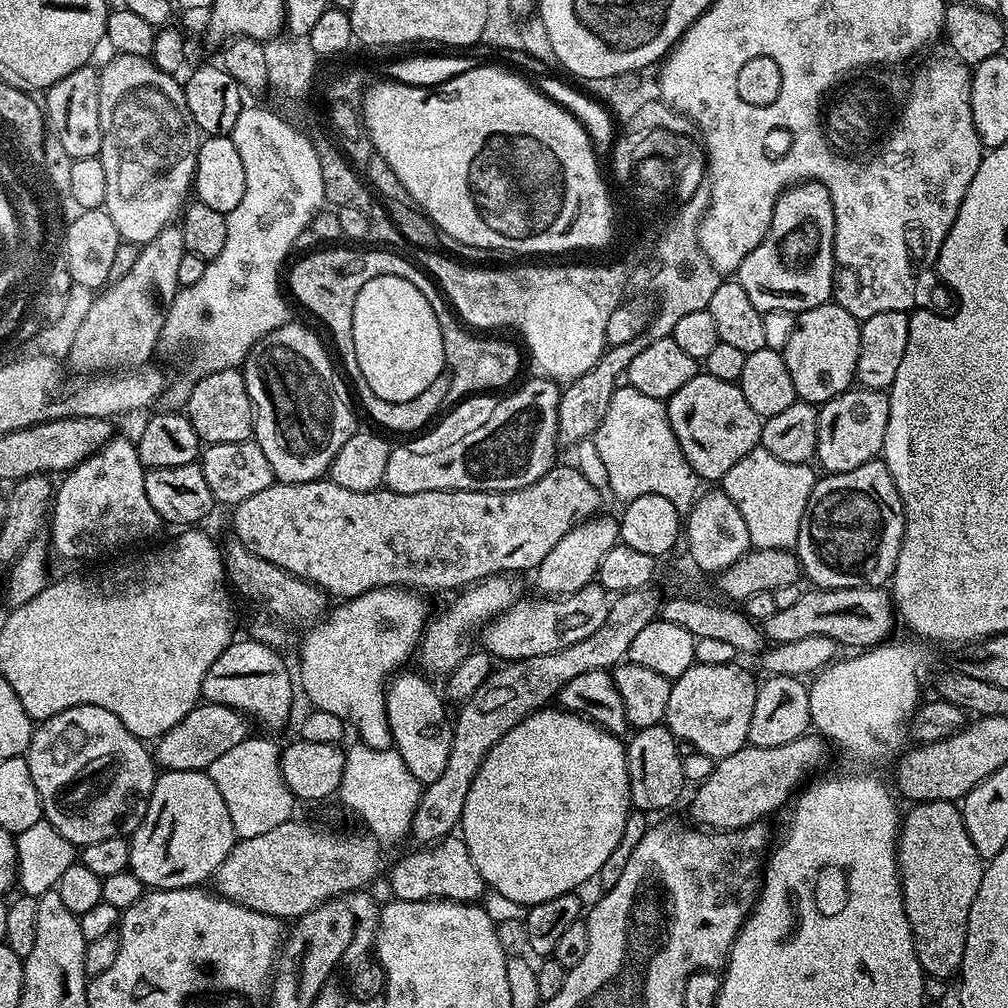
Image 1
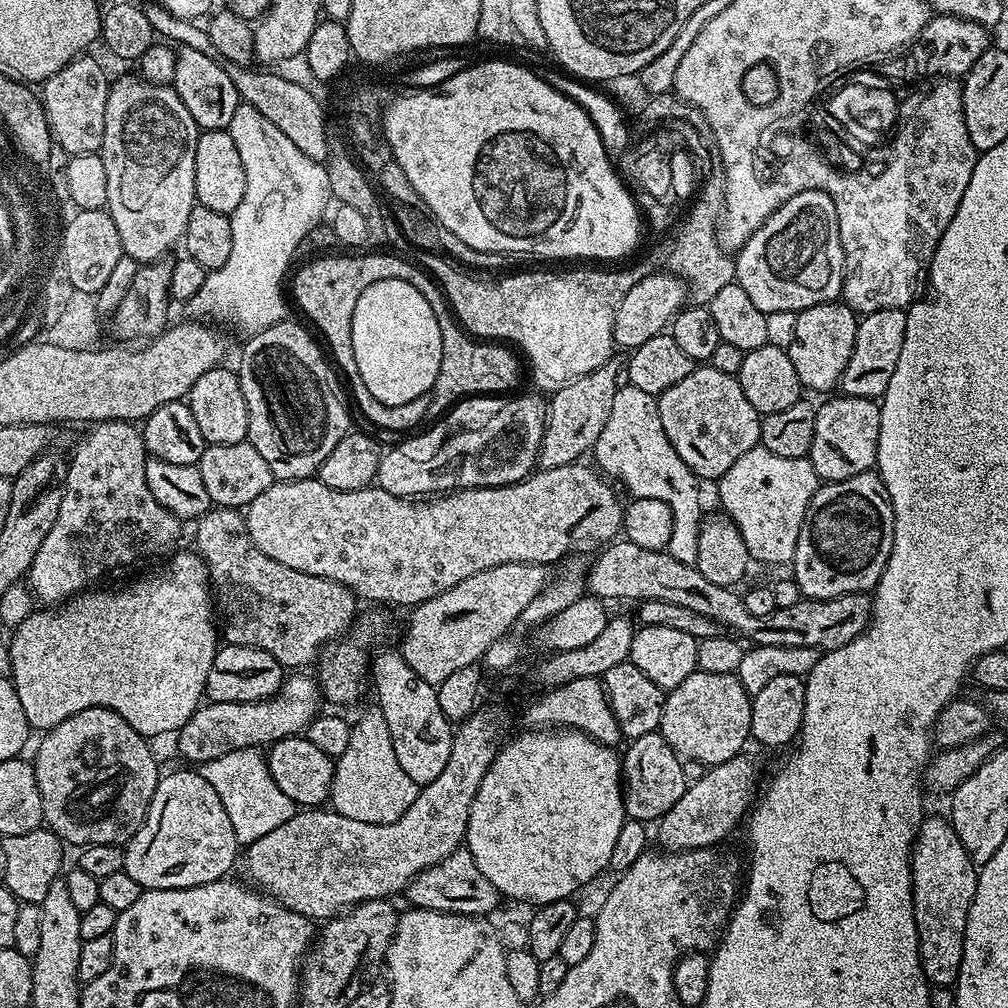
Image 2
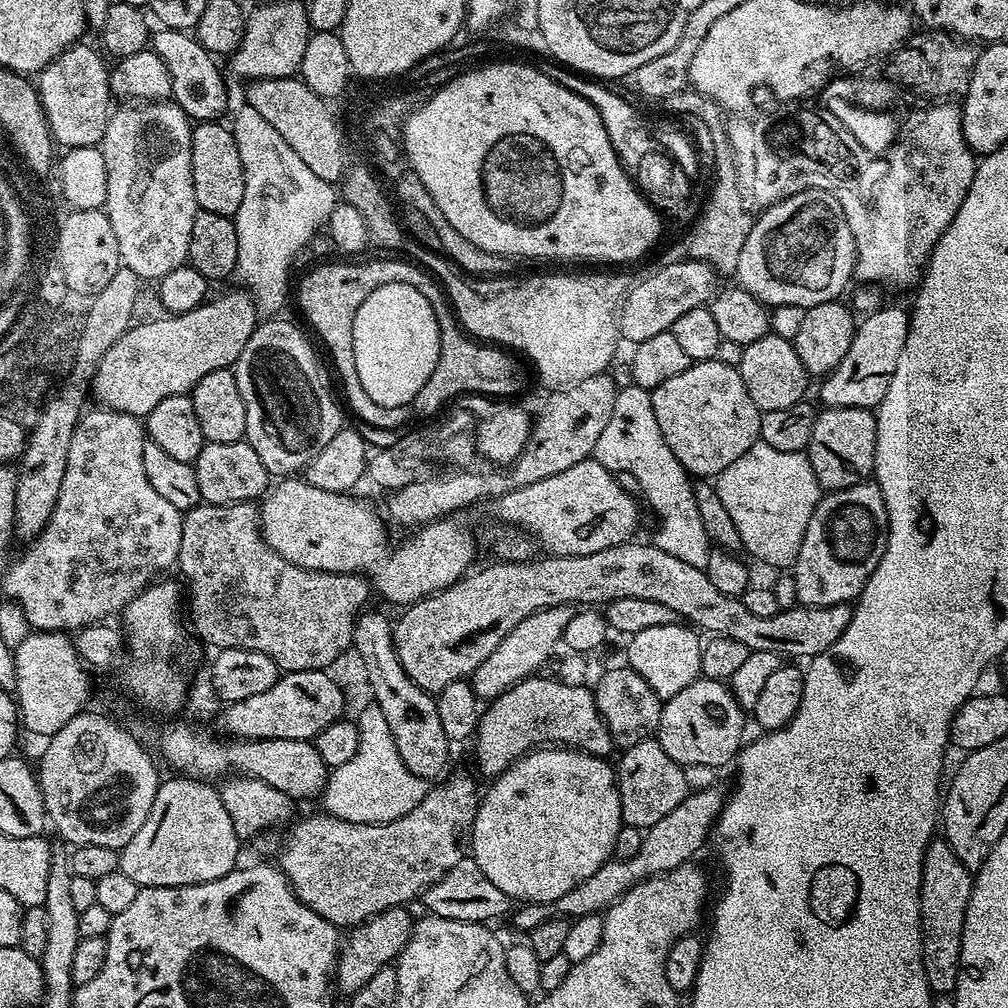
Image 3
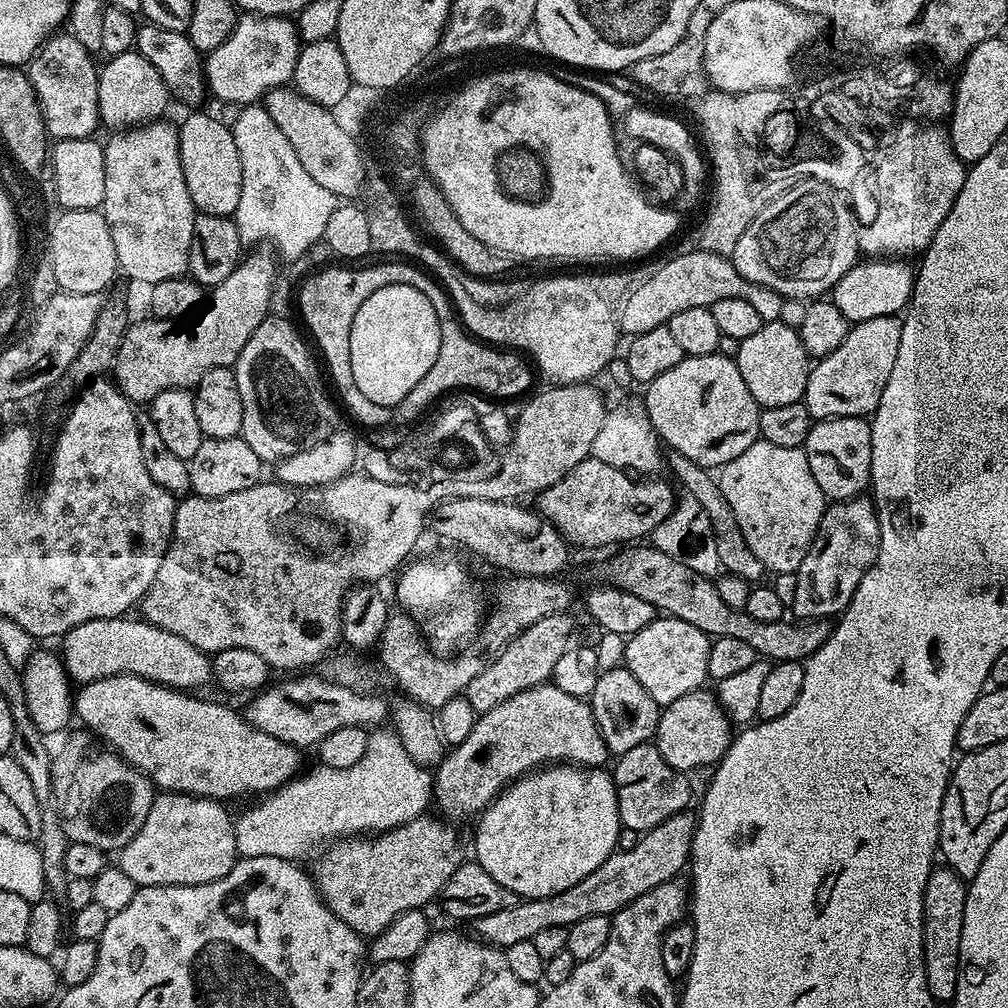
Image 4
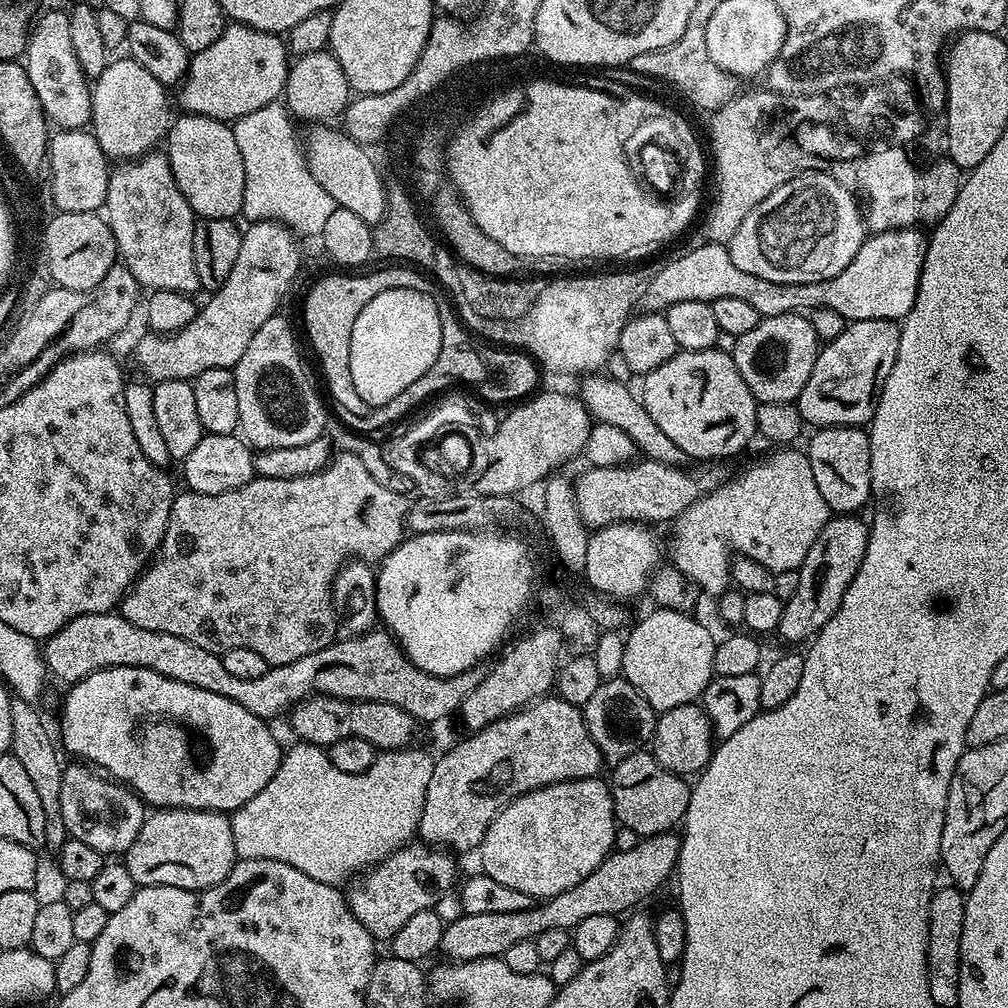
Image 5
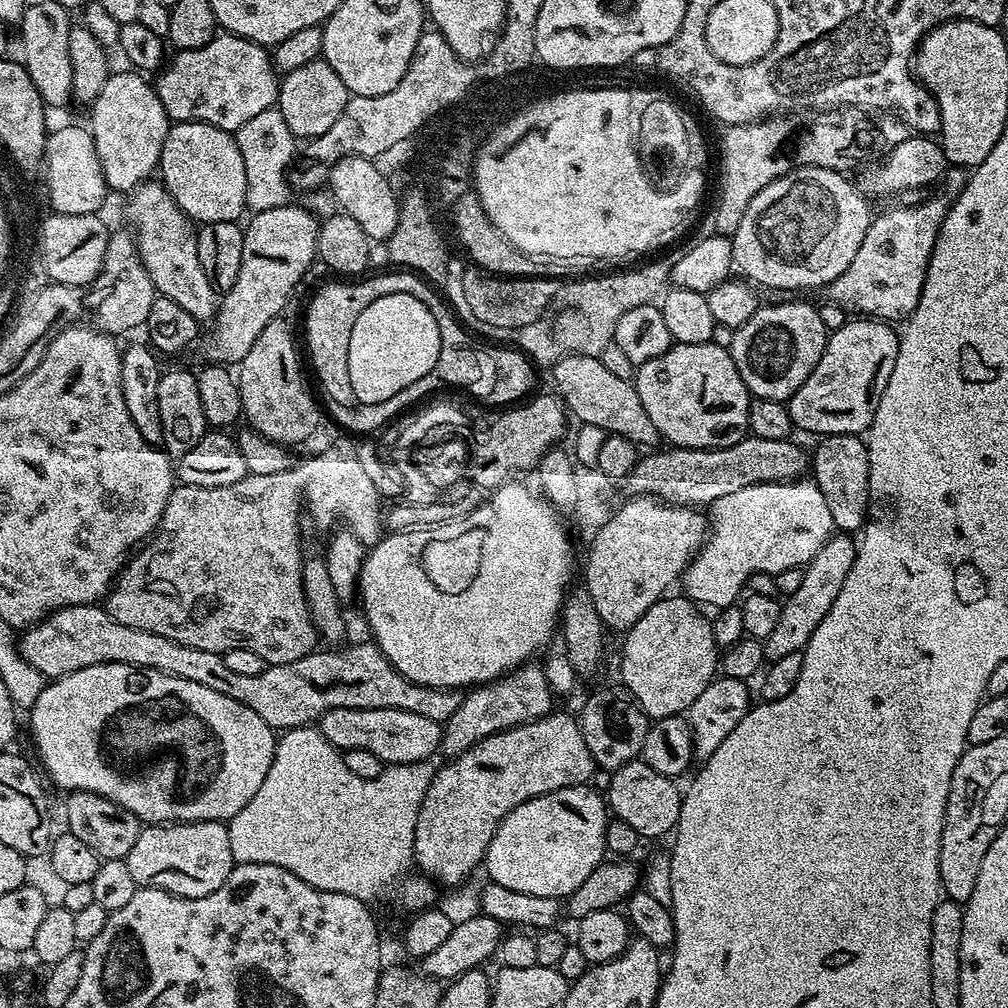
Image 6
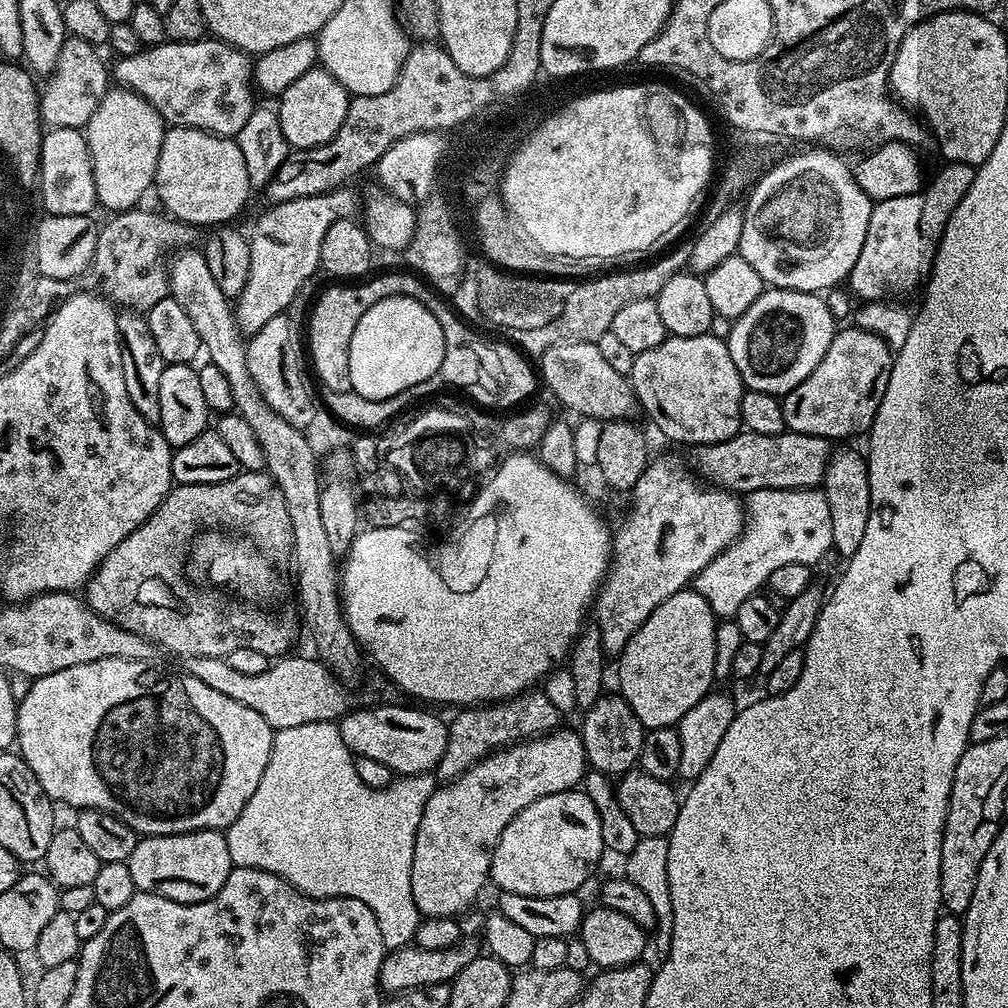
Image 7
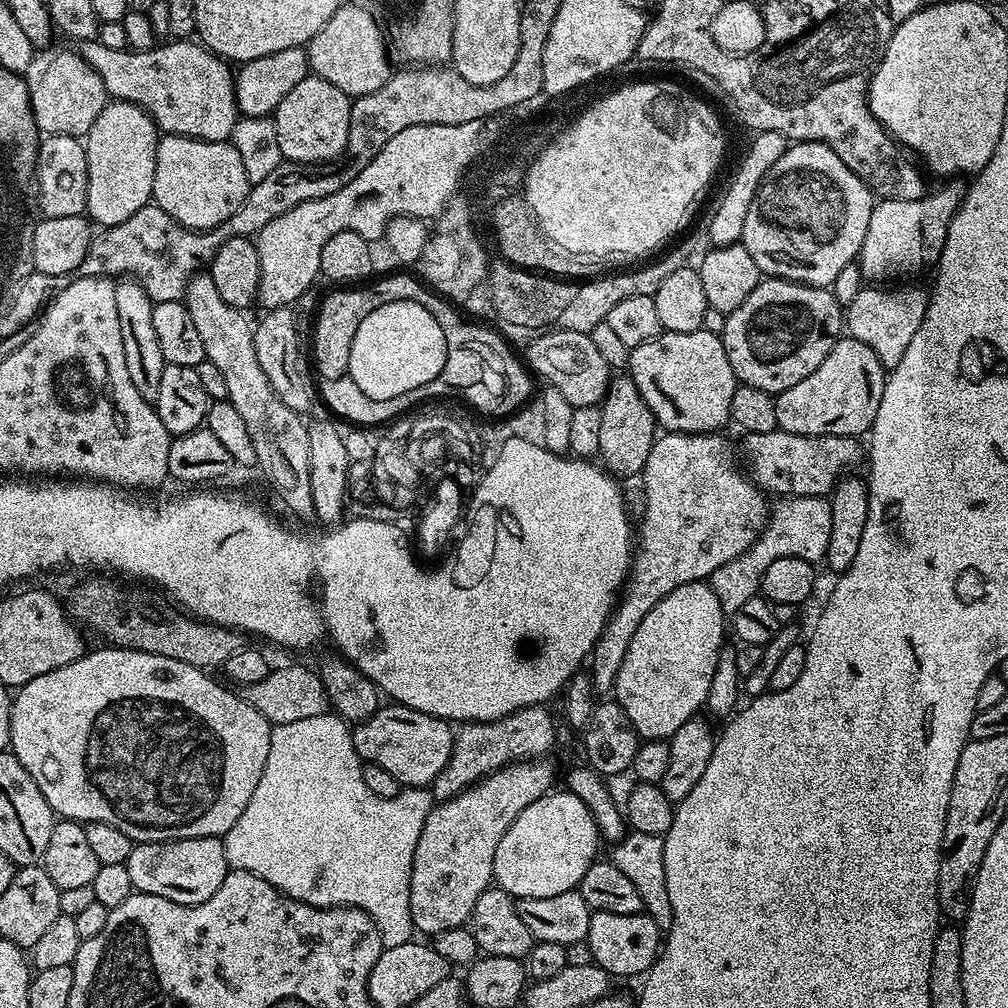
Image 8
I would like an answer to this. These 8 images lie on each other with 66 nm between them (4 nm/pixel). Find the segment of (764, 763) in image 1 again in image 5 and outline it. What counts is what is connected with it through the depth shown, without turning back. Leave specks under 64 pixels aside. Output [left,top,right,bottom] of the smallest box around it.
[439,831,680,962]

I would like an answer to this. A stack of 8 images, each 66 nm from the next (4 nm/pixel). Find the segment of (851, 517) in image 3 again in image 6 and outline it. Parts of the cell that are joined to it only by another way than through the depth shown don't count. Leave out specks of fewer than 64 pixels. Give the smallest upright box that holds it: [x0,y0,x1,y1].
[763,534,857,661]

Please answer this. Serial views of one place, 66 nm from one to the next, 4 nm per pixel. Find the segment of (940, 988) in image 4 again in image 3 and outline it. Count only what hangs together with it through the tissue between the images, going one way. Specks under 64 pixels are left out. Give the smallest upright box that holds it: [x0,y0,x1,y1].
[920,838,973,993]

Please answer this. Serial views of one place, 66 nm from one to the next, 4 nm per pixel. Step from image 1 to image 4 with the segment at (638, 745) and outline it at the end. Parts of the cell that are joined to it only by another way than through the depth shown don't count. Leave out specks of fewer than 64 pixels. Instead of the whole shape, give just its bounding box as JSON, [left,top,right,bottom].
[611,743,694,834]

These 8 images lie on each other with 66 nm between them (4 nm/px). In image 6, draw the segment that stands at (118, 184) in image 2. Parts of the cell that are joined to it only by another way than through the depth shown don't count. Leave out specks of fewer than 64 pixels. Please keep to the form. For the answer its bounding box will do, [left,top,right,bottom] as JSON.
[124,178,218,322]

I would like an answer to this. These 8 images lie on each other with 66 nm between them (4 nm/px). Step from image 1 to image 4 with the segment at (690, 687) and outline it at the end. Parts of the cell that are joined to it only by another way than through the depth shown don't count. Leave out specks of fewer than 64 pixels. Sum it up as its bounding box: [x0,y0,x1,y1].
[654,690,734,774]

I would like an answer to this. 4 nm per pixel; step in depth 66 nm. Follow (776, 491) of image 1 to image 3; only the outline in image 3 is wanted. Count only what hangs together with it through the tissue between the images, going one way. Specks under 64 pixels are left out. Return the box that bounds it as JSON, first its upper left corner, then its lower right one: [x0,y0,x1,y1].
[714,442,822,570]

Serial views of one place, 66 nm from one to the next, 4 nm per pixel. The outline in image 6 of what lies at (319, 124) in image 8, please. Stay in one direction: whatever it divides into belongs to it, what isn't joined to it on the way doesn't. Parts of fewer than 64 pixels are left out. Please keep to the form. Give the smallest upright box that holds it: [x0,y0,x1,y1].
[278,58,349,142]

